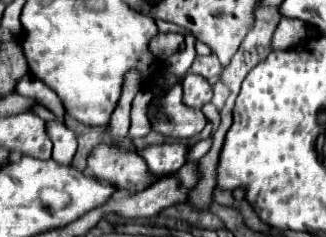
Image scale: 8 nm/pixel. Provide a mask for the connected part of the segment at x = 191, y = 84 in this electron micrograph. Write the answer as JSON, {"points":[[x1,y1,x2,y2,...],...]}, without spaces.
{"points":[[188,73,182,79,182,89,184,89,184,105,194,109,202,109,202,105,206,105,212,99,212,87,202,75]]}

